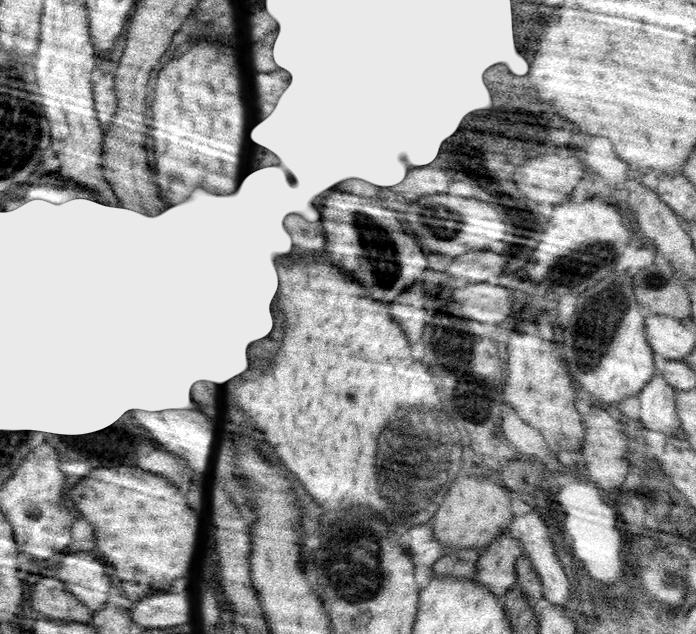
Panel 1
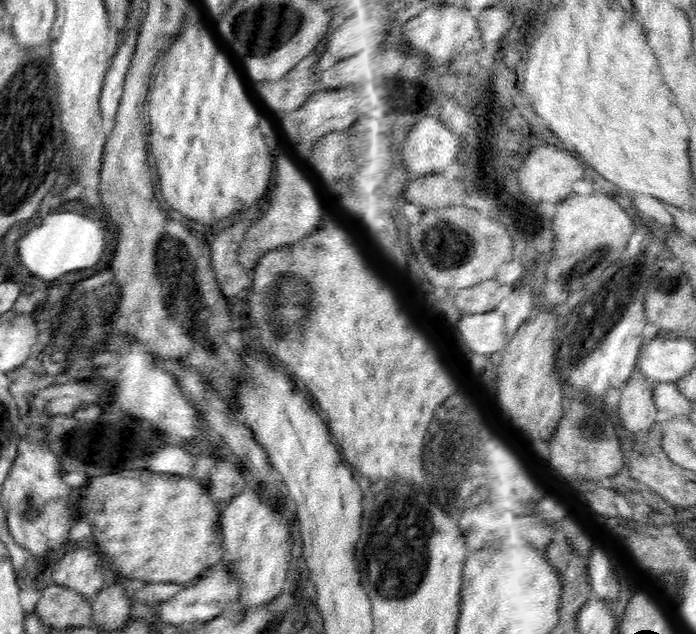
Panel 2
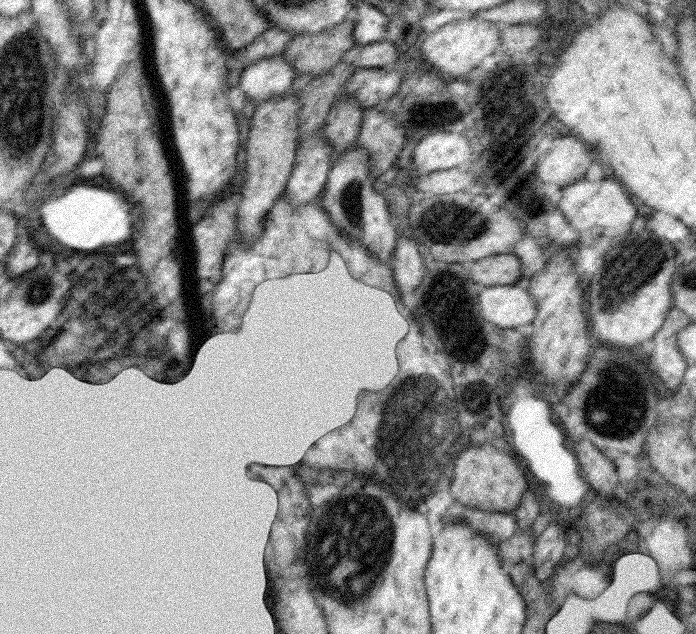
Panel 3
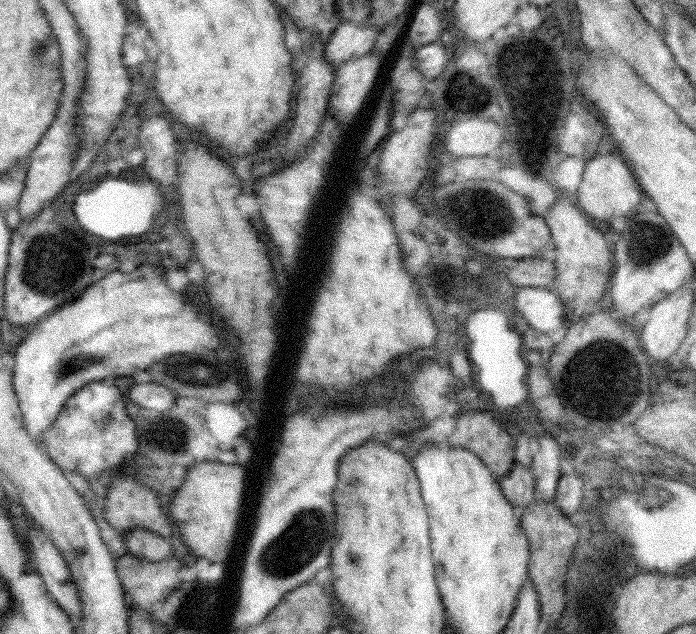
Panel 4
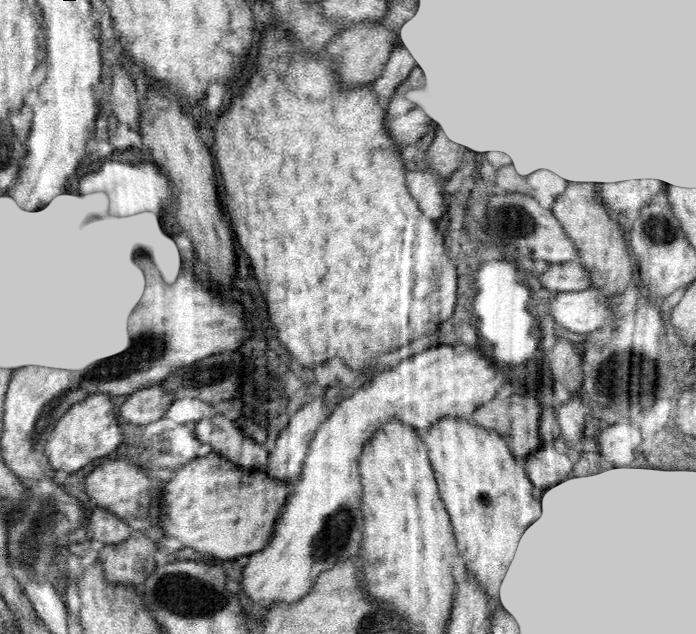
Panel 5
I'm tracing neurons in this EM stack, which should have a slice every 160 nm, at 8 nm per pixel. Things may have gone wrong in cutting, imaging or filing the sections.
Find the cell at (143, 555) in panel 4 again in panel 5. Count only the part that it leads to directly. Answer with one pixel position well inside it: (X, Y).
(104, 527)

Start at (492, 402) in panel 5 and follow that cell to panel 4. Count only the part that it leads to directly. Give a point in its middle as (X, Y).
(480, 432)

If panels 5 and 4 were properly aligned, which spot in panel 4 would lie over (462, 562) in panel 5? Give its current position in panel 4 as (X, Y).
(440, 560)

